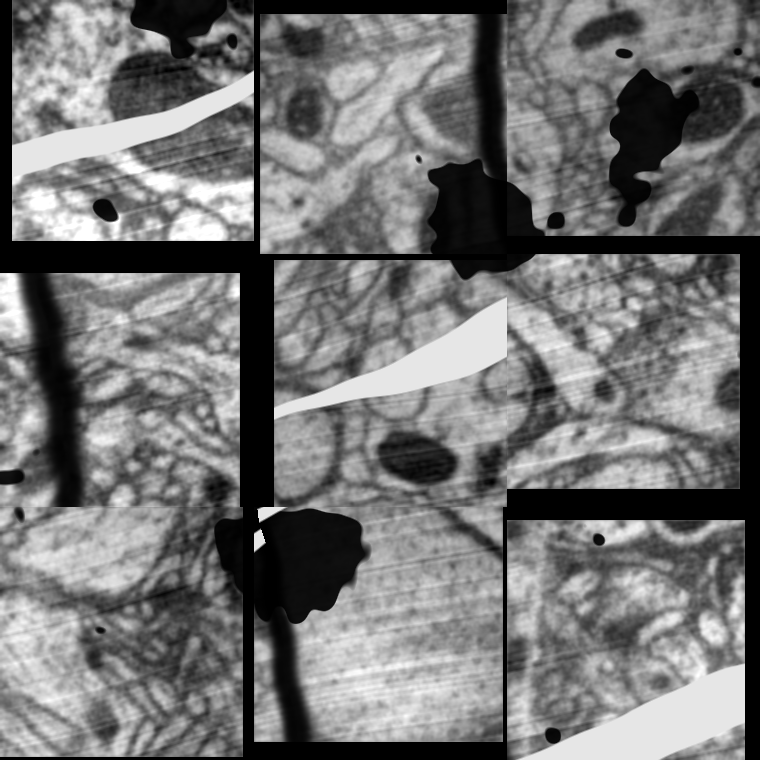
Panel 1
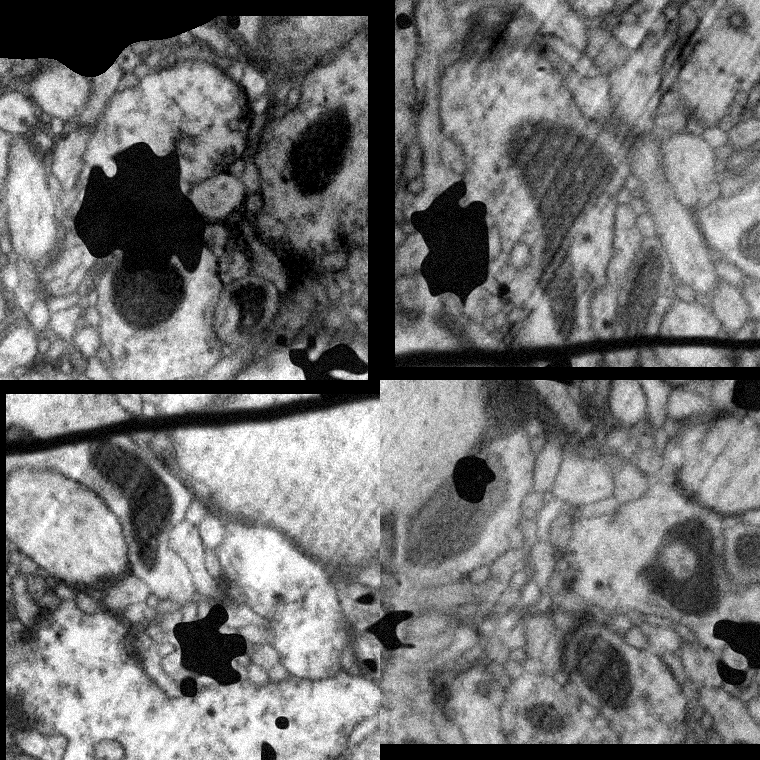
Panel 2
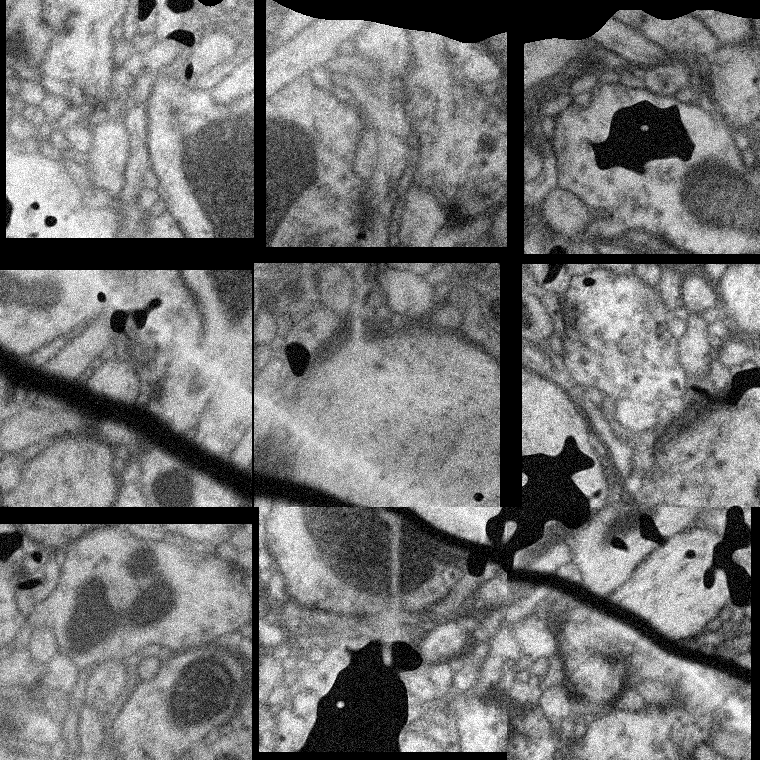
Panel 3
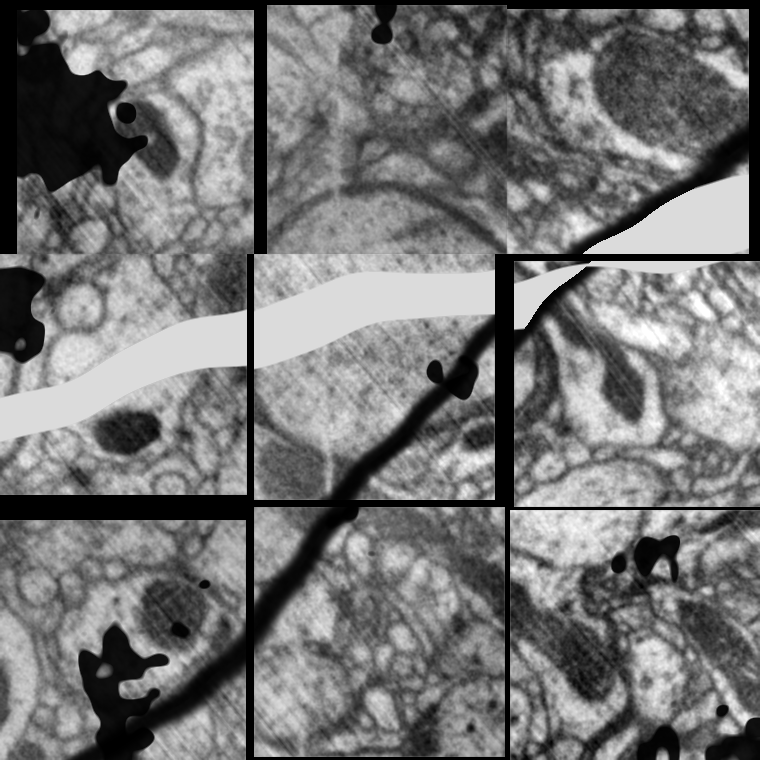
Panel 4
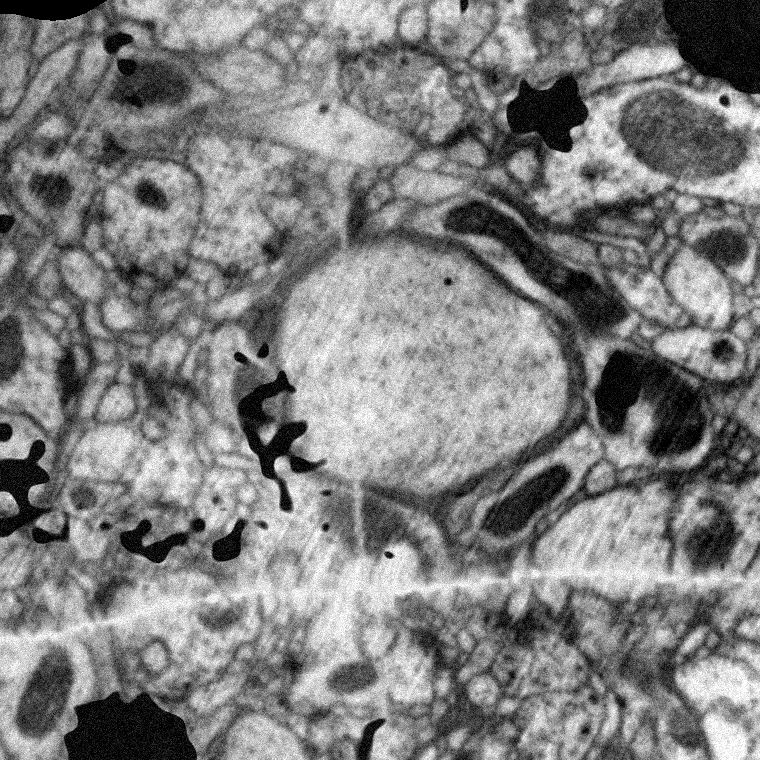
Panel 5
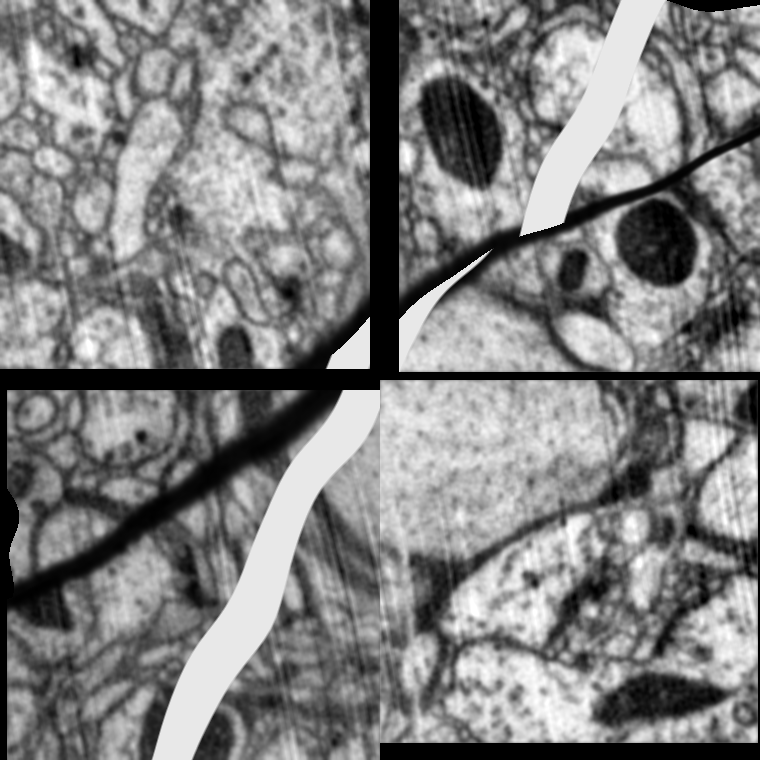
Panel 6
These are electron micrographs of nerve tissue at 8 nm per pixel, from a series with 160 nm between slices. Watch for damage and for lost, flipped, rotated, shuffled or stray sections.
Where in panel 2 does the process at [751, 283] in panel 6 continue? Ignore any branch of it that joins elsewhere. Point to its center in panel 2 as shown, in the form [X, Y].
[17, 349]

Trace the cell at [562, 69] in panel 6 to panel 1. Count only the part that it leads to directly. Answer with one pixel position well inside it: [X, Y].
[120, 78]

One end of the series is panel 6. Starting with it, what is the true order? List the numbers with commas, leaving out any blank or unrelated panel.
6, 2, 3, 1, 4, 5

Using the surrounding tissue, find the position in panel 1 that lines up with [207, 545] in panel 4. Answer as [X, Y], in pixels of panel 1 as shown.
[754, 33]

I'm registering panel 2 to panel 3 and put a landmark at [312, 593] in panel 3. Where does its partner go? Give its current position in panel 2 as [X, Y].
[483, 575]

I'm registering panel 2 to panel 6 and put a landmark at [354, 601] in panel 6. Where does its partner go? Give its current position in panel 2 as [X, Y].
[461, 555]

